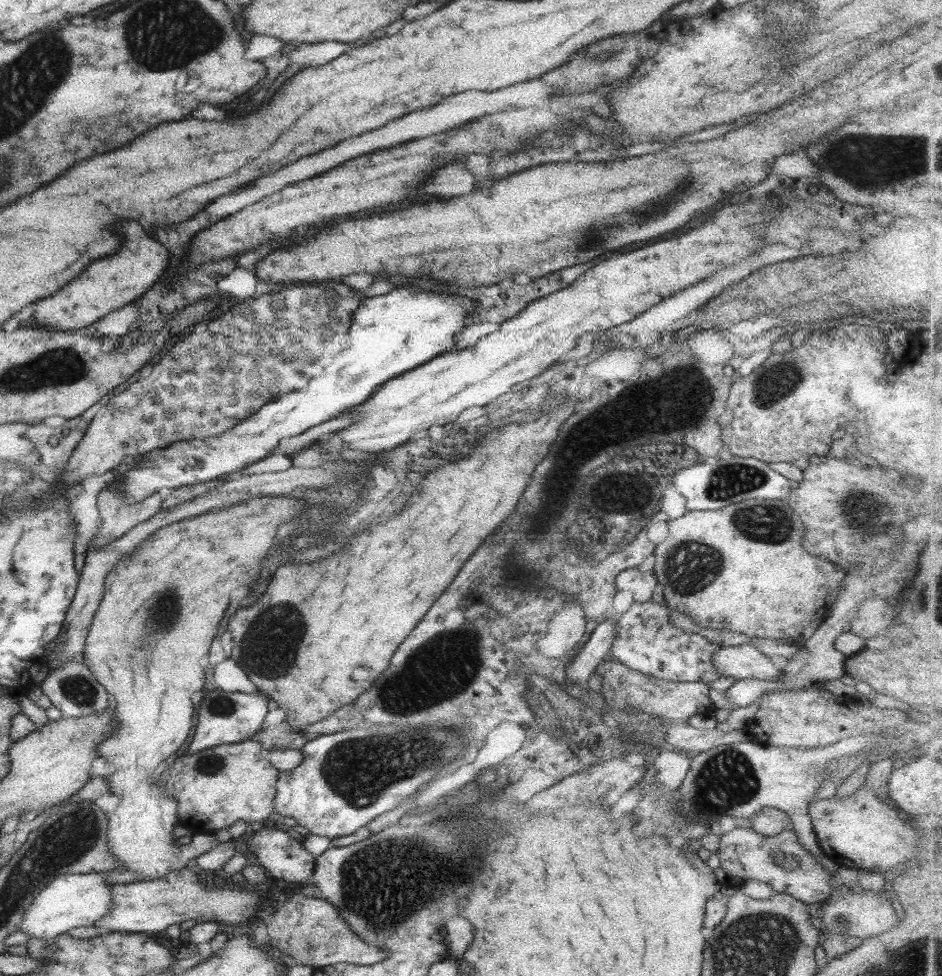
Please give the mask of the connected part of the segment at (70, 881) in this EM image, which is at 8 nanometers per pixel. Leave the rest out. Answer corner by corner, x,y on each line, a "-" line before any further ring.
91,872
90,874
63,874
51,880
25,909
21,917
19,932
25,932
29,939
55,940
59,934
65,934
70,928
77,926
93,926
109,909
111,898
108,886
103,882
105,874

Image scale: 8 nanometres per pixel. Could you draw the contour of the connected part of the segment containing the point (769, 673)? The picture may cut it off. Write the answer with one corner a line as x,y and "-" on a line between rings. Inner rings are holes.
742,643
739,645
720,646
717,652
711,656
713,667
719,671
721,677
729,676
735,680
739,679
757,679
760,681
769,680
775,682
781,678
781,670
775,668
771,660
763,655
751,643

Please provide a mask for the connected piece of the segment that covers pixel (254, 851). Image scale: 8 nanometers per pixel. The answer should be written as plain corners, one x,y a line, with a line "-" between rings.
253,826
246,837
247,854
255,857
257,864
270,872
273,878
286,883
309,882
315,858
286,832

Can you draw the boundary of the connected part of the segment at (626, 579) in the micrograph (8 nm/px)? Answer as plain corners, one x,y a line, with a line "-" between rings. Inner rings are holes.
638,566
625,568
615,577
616,590
628,590
635,602
650,600
653,587
657,585
653,572
639,572

